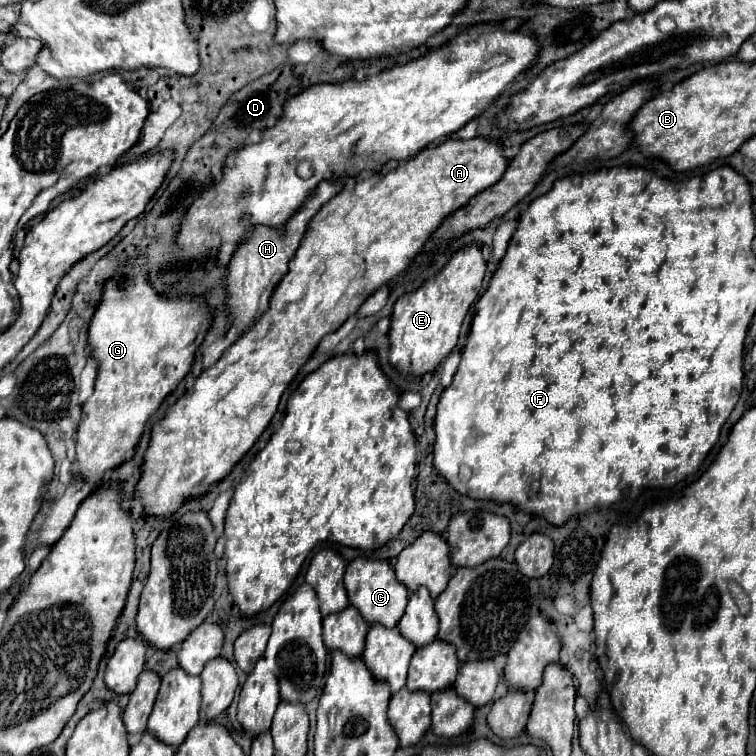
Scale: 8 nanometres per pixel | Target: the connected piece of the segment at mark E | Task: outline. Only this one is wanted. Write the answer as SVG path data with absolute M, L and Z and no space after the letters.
M468 244L460 250L456 250L446 266L434 274L432 278L426 278L414 294L402 294L396 304L394 304L394 312L392 312L392 324L390 324L390 362L402 370L408 372L412 376L422 376L426 372L434 372L436 366L452 352L452 348L458 342L458 332L462 326L462 320L468 312L468 308L472 306L472 302L476 300L476 296L482 290L482 280L486 274L486 262L482 258L482 250L478 244Z

